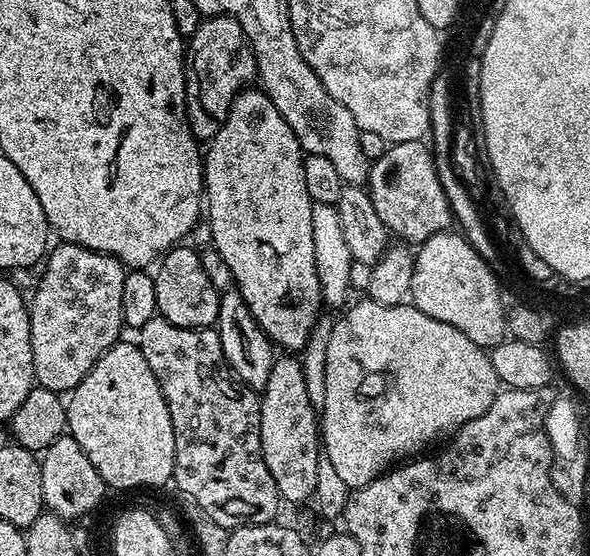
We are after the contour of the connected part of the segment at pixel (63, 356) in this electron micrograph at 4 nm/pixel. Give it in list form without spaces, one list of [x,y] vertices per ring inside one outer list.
[[[62,241],[60,245],[61,246],[54,245],[52,249],[48,251],[47,257],[43,262],[45,271],[42,272],[41,278],[39,274],[39,277],[36,279],[35,289],[37,288],[37,291],[34,292],[33,298],[31,294],[31,301],[28,303],[29,323],[31,324],[31,348],[33,349],[33,377],[36,385],[47,388],[48,390],[71,392],[85,379],[87,372],[91,372],[93,365],[98,362],[112,346],[116,346],[122,337],[121,330],[123,331],[123,323],[125,320],[123,316],[123,280],[125,279],[127,270],[126,267],[121,265],[121,261],[111,254],[100,254],[97,250],[88,250],[85,246],[80,246],[78,242]]]

